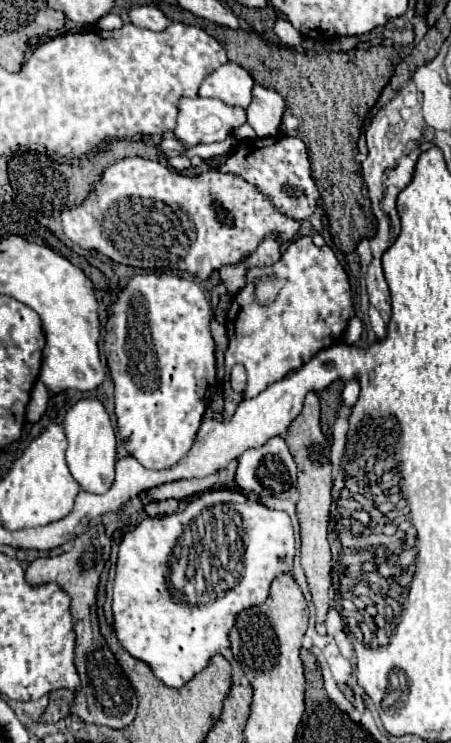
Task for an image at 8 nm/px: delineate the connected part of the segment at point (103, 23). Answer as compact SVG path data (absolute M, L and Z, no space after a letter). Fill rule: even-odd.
M108 13L96 23L96 27L98 29L118 29L118 27L122 27L122 19L116 13Z

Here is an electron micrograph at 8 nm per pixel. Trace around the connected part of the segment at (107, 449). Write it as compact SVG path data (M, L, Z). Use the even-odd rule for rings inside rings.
M82 397L74 403L64 417L64 431L68 437L66 463L72 477L80 483L84 491L104 493L114 481L114 463L116 463L116 433L112 429L110 417L104 405L96 397Z

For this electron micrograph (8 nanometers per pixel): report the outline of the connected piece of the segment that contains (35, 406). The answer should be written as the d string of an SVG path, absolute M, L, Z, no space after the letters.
M36 381L34 387L32 387L32 393L30 393L30 403L26 407L26 419L30 423L38 421L42 417L42 413L46 411L46 405L48 405L48 391L44 393L44 383L42 381Z

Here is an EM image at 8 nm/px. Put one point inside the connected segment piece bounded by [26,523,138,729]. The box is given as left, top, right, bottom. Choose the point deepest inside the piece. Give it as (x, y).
(106, 698)

